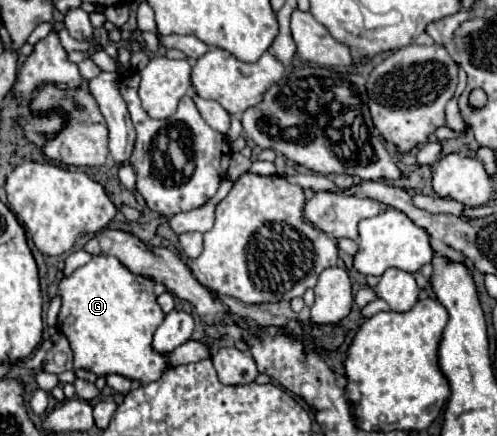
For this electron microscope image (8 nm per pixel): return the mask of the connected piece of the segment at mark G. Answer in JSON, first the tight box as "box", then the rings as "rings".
{"box":[57,256,169,386],"rings":[[[97,256],[59,282],[63,306],[57,326],[71,344],[75,370],[87,370],[95,376],[119,374],[141,386],[163,376],[169,366],[167,354],[151,346],[153,332],[163,322],[153,288],[155,280],[129,272],[115,256]]]}

